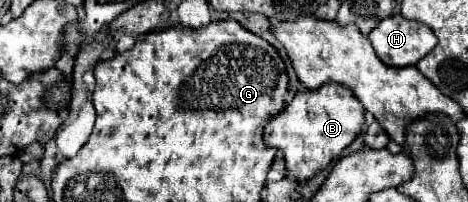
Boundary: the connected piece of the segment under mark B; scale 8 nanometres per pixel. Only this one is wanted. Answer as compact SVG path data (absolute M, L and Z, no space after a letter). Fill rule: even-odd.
M327 83L315 91L299 91L293 101L265 125L263 141L277 147L285 155L287 173L297 181L309 181L321 173L363 129L363 105L335 83Z

